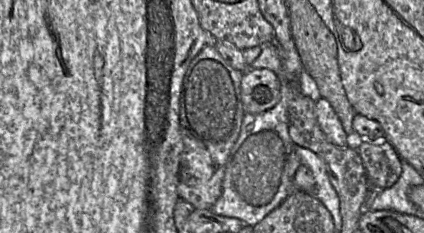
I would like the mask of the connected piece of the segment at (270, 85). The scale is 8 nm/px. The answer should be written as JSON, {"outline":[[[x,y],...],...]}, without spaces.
{"outline":[[[247,69],[241,81],[244,114],[259,114],[280,100],[280,80],[269,69]]]}

